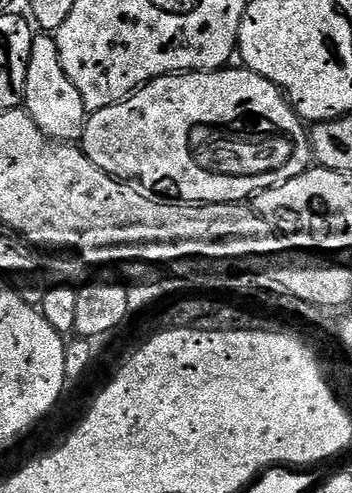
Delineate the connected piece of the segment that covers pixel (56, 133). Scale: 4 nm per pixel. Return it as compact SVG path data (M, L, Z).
M35 36L32 43L32 59L28 63L28 87L24 106L30 118L44 131L44 135L55 143L81 142L86 130L88 116L84 107L84 99L80 99L80 91L68 75L64 75L64 67L60 67L60 51L56 47L53 36Z

